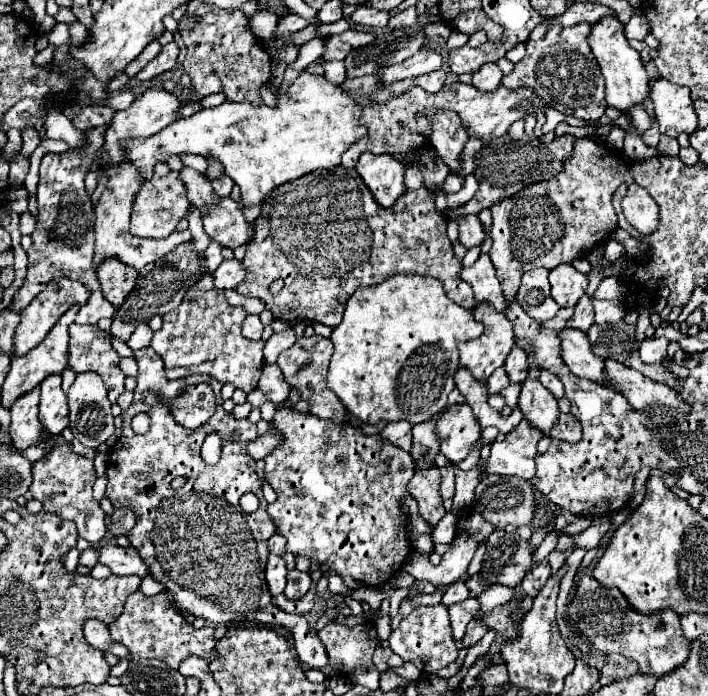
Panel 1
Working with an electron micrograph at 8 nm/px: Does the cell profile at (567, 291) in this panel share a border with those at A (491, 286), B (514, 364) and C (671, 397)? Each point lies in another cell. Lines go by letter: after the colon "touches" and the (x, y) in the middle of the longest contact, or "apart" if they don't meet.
A: apart
B: apart
C: apart

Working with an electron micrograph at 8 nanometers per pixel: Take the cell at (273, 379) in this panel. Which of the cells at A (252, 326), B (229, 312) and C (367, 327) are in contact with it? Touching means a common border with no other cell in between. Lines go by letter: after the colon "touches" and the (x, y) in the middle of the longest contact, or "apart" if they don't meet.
A: apart
B: touches (260, 375)
C: apart

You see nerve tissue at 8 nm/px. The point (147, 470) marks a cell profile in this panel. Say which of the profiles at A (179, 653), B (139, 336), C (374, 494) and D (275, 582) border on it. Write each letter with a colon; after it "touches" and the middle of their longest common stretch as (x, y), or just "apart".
A: touches (173, 603)
B: touches (142, 348)
C: touches (270, 518)
D: touches (264, 576)

